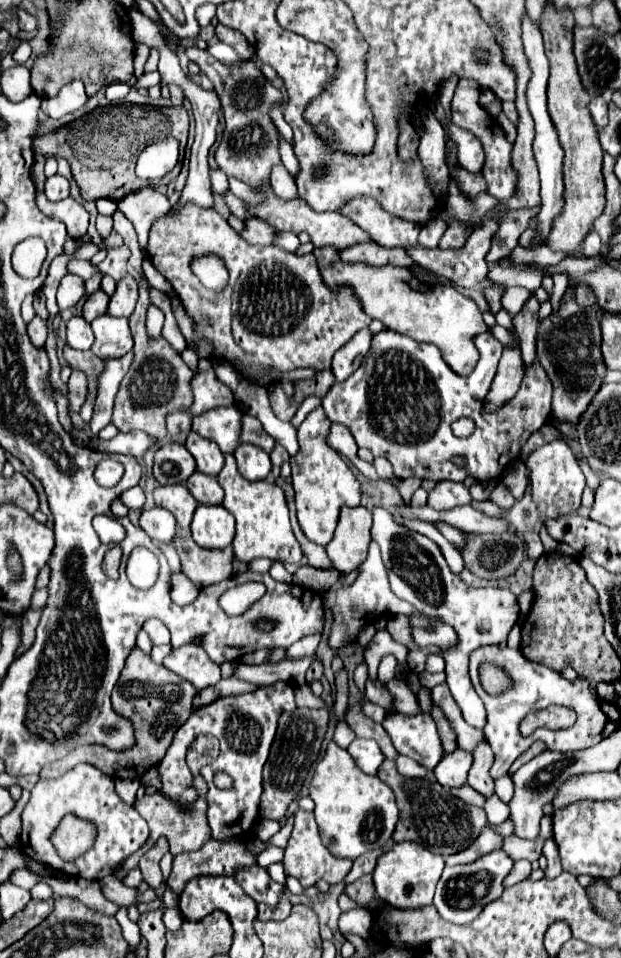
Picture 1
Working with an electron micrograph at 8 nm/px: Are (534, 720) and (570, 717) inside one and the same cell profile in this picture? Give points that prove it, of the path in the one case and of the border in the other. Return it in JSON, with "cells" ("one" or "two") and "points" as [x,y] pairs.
{"cells":"one","points":[[552,720]]}

